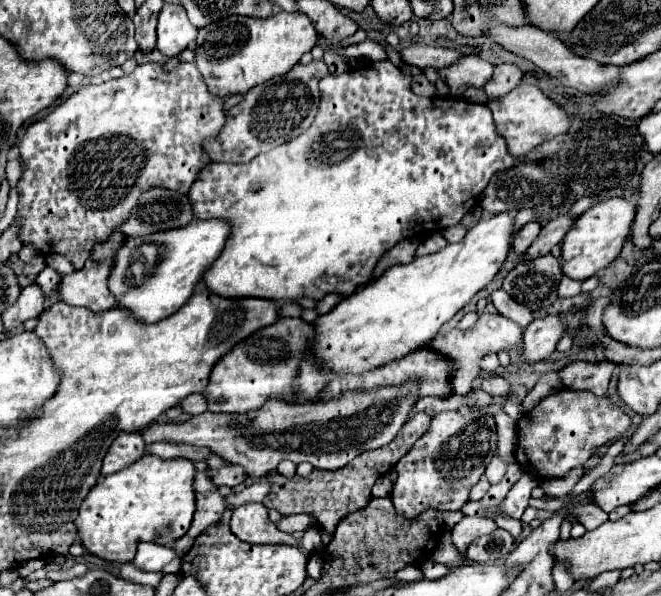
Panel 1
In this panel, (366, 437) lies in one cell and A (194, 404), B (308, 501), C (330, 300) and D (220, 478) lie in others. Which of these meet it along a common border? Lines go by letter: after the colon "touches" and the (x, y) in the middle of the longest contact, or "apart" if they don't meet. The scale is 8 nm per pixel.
A: touches (200, 413)
B: touches (362, 452)
C: apart
D: touches (240, 466)

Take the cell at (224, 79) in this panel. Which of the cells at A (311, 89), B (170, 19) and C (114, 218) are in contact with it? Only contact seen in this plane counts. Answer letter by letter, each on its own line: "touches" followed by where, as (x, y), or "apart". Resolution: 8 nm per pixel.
A: touches (272, 78)
B: touches (196, 36)
C: touches (206, 82)

